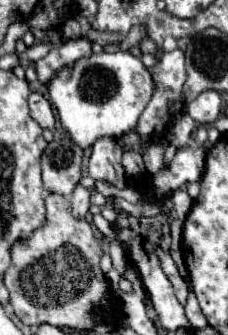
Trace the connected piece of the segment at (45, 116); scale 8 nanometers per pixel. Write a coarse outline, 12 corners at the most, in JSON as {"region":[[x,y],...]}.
{"region":[[32,93],[28,107],[32,119],[42,129],[54,129],[50,101]]}

